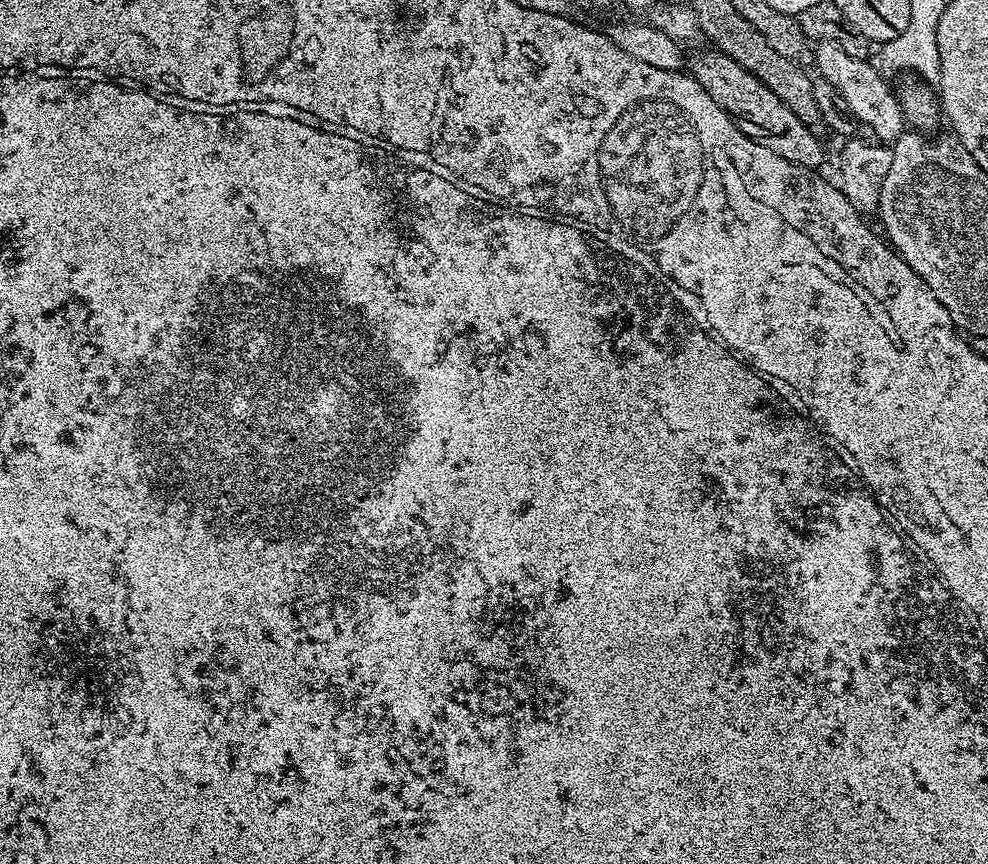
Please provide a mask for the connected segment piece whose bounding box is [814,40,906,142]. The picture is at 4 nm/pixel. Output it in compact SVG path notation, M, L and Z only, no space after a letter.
M822 40L814 48L814 65L818 71L819 79L830 82L842 98L846 98L846 106L856 116L857 121L865 123L873 128L881 142L895 142L906 131L900 97L884 81L885 73L872 65L868 60L850 58L842 46L838 46L832 40Z

